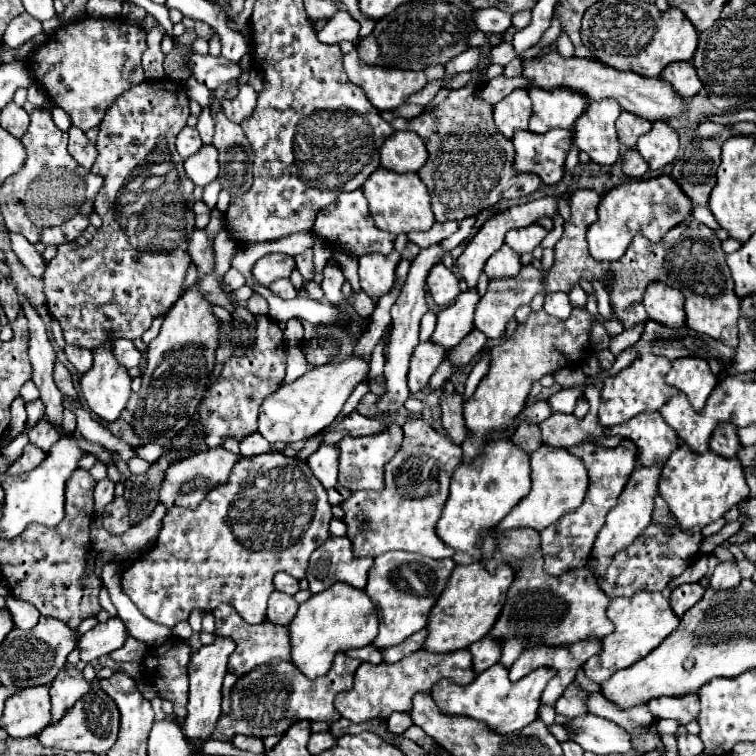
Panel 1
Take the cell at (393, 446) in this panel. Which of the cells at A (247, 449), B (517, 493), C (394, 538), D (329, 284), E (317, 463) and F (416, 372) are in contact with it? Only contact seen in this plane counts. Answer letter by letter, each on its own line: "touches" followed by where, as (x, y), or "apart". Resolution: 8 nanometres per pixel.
A: apart
B: apart
C: touches (385, 465)
D: apart
E: touches (337, 465)
F: apart

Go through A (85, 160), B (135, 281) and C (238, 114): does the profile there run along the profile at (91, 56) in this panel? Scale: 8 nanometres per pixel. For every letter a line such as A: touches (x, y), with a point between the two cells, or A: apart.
A: touches (80, 128)
B: touches (117, 98)
C: apart

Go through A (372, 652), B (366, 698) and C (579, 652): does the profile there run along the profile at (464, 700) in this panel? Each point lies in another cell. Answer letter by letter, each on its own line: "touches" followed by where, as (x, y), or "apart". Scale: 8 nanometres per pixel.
A: apart
B: touches (453, 681)
C: touches (530, 672)

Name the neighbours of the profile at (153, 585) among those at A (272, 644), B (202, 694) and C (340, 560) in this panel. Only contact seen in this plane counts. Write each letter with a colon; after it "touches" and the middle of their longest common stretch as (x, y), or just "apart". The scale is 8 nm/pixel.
A: touches (238, 613)
B: apart
C: touches (312, 553)

